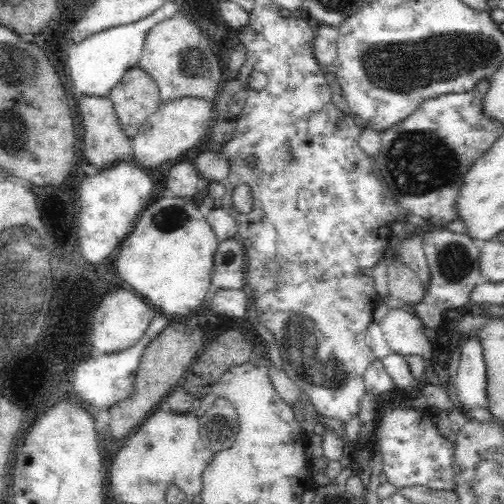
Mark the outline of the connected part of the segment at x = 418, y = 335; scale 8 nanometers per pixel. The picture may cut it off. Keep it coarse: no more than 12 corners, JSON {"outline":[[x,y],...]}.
{"outline":[[389,309],[379,322],[392,353],[420,355],[424,382],[440,385],[425,324]]}

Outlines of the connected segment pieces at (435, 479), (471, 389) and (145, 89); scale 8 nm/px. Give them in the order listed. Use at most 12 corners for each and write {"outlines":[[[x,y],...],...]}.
{"outlines":[[[384,363],[364,371],[376,441],[398,489],[455,490],[454,443],[408,407]],[[481,342],[461,349],[454,383],[459,408],[487,408]],[[137,65],[109,93],[121,128],[134,137],[164,104]]]}

